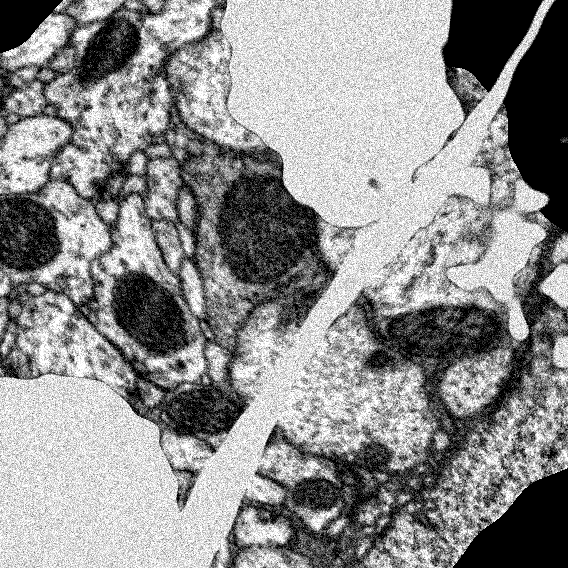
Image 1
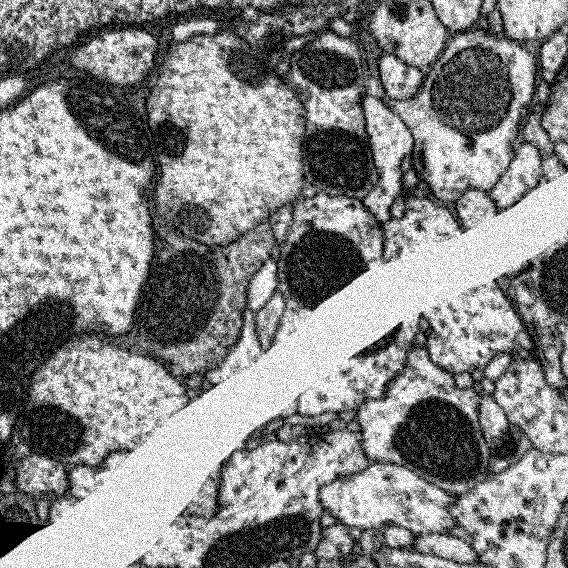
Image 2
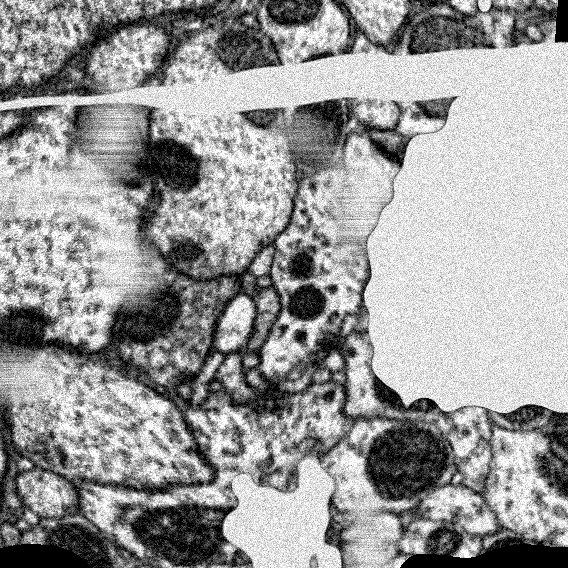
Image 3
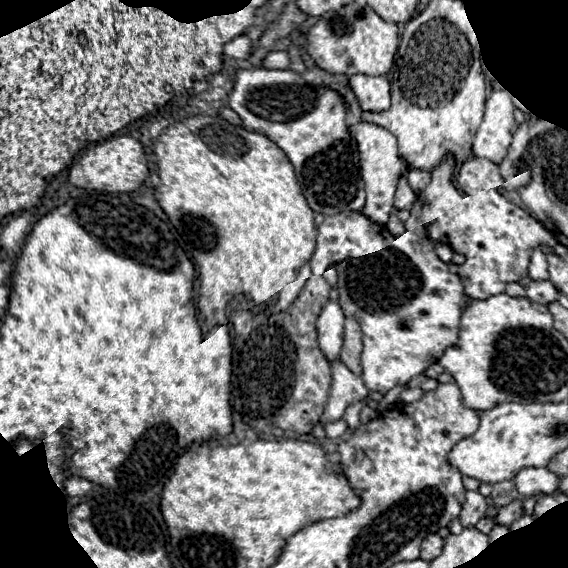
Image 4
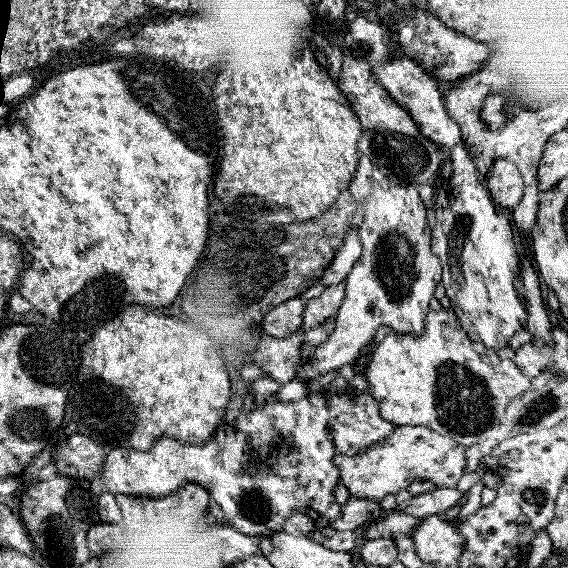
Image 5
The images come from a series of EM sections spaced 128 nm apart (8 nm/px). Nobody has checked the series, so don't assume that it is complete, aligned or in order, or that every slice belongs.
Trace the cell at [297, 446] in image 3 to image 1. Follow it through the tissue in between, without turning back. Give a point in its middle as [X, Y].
[115, 98]

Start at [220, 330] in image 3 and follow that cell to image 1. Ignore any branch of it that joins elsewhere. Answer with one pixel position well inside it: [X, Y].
[190, 279]

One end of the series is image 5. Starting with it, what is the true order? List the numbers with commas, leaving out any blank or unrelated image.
5, 1, 2, 4, 3

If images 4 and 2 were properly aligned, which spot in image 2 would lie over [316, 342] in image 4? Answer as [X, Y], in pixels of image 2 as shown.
[241, 303]

